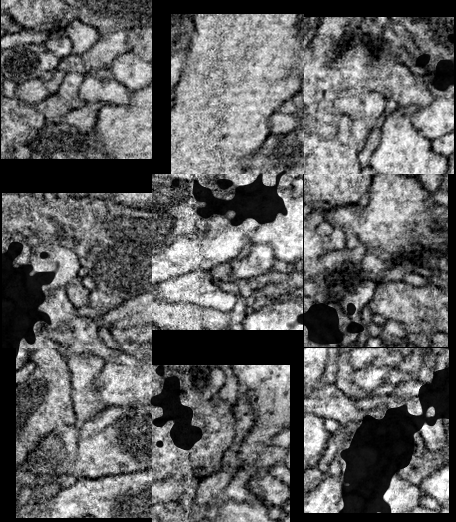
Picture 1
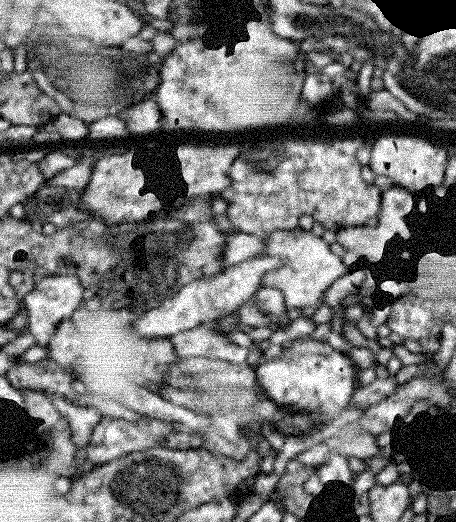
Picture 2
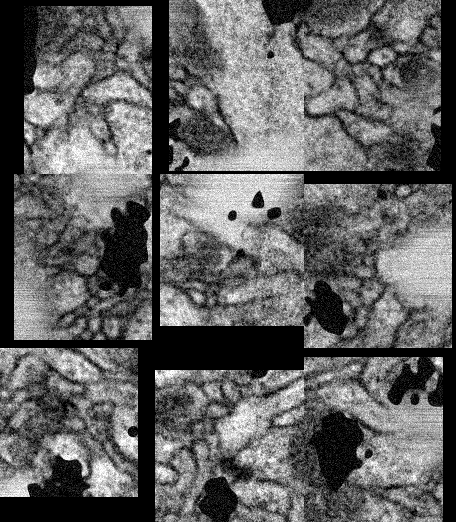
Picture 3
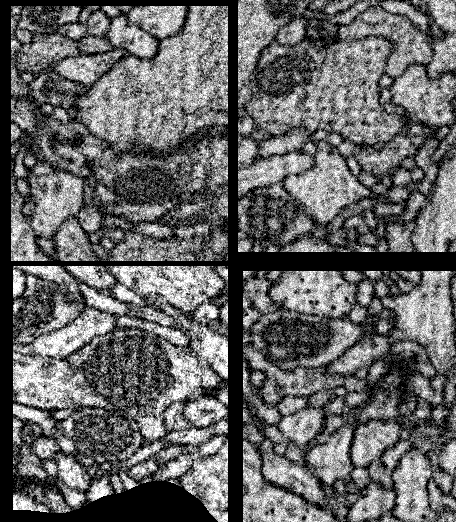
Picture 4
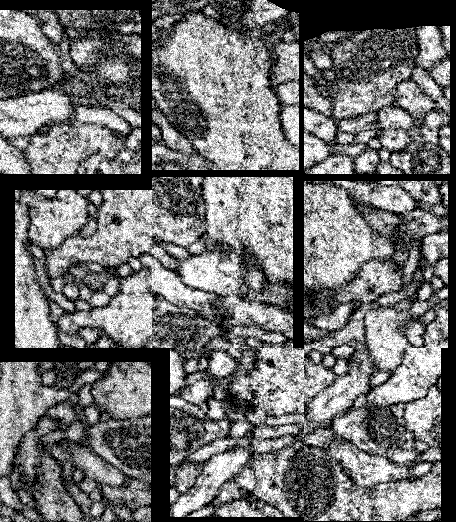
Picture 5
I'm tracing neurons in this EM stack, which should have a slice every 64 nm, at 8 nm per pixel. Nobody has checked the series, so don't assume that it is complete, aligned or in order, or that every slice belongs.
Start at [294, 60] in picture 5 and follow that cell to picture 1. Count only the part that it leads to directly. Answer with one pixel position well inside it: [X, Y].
[147, 42]

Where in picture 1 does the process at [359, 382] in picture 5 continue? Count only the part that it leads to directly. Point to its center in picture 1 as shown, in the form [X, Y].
[55, 308]

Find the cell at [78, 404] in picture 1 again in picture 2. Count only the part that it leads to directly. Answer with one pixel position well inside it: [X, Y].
[82, 420]

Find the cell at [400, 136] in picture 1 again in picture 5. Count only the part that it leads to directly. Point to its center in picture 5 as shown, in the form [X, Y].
[51, 221]

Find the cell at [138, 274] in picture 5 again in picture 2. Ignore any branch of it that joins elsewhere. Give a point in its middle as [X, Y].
[310, 268]

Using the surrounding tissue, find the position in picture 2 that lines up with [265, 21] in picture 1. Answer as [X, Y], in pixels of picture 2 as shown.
[232, 73]

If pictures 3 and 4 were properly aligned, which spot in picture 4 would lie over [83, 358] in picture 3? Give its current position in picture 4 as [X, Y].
[360, 342]

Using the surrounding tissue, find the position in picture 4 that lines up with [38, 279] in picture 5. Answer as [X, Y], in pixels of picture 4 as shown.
[435, 165]

